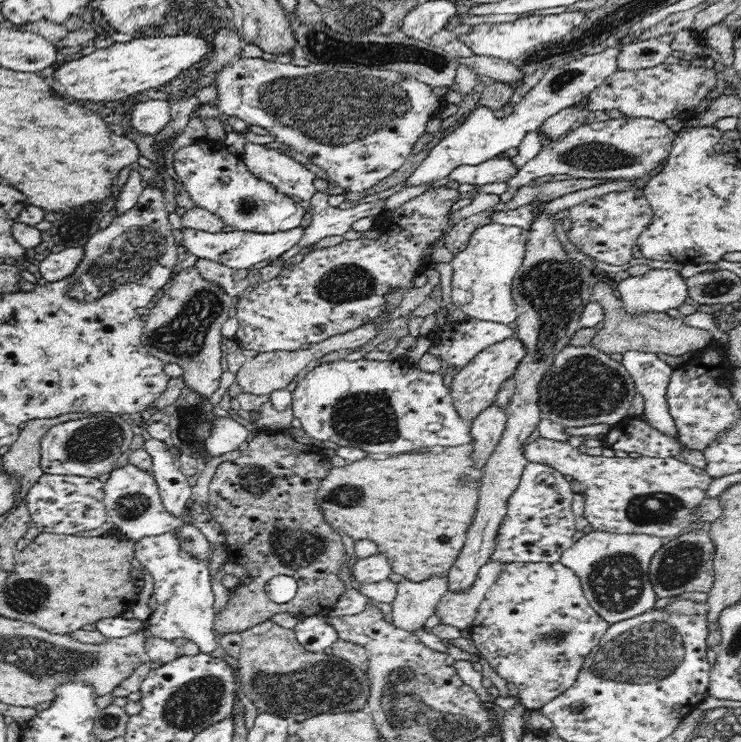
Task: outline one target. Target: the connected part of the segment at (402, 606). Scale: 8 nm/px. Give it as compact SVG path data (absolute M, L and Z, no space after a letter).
M430 576L428 580L397 583L396 598L391 602L392 624L406 631L424 628L424 623L436 612L436 604L448 591L446 576Z

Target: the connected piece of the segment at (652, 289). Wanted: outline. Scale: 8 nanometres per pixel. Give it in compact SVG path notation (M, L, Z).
M650 269L642 276L630 276L614 283L616 293L620 295L623 309L628 314L644 314L644 312L666 312L684 304L688 296L686 278L673 269Z

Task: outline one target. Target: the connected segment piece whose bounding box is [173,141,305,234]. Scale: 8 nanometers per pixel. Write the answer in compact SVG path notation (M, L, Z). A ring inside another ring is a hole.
M202 141L179 148L173 155L173 167L196 207L218 215L235 230L272 234L300 227L305 214L302 206L278 193L267 180L254 176L243 159L231 155L218 143Z

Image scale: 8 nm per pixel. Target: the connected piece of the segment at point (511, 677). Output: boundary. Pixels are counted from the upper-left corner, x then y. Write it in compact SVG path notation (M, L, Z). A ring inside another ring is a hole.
M560 561L552 564L542 562L510 562L504 563L504 570L500 572L498 580L490 586L488 592L485 594L485 599L480 603L477 610L476 618L472 621L468 628L471 634L471 641L478 649L482 660L486 660L490 666L494 667L494 671L508 682L513 682L517 685L519 690L518 697L521 703L528 709L542 708L549 700L560 696L567 688L570 688L577 677L580 670L583 668L586 656L596 646L597 642L602 638L603 634L609 624L600 618L600 615L591 607L587 598L585 597L583 588L581 587L581 580L579 576L567 566L564 566Z

